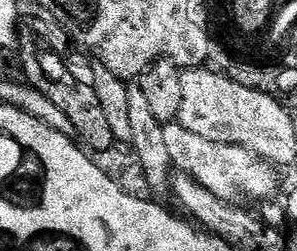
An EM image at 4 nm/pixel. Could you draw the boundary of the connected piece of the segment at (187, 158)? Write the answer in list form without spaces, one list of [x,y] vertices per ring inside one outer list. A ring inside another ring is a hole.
[[[176,120],[163,125],[162,131],[171,167],[179,174],[187,174],[196,184],[212,192],[212,195],[231,204],[237,203],[237,198],[251,198],[256,204],[262,204],[275,197],[273,194],[278,190],[279,171],[269,162],[263,162],[239,146],[220,144],[204,140],[204,136],[195,136]]]

